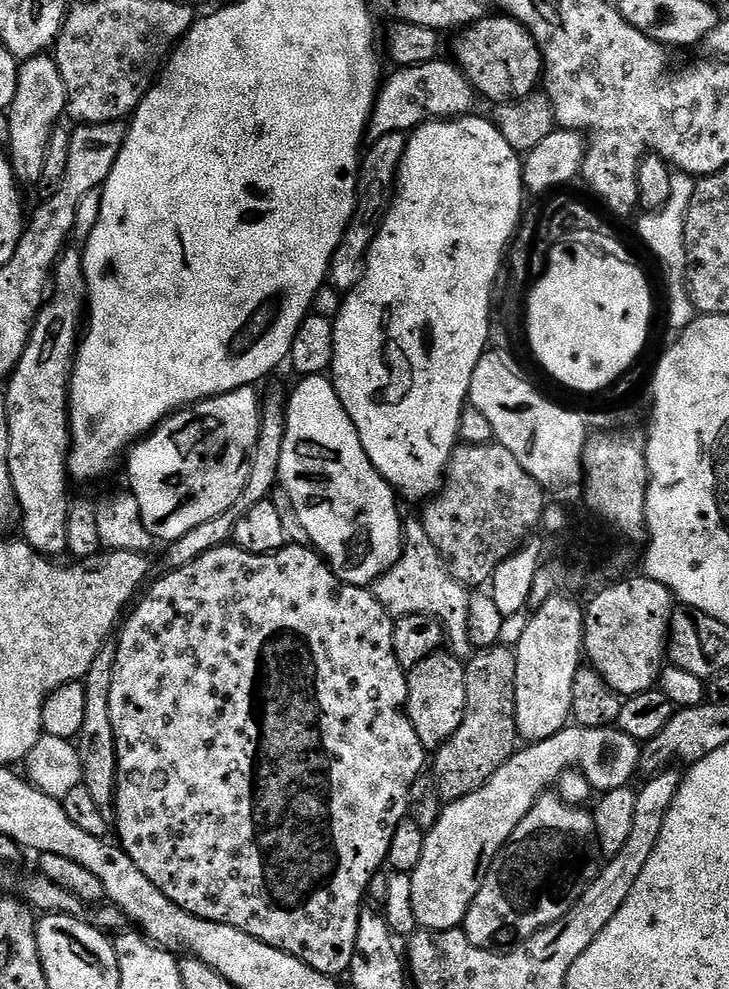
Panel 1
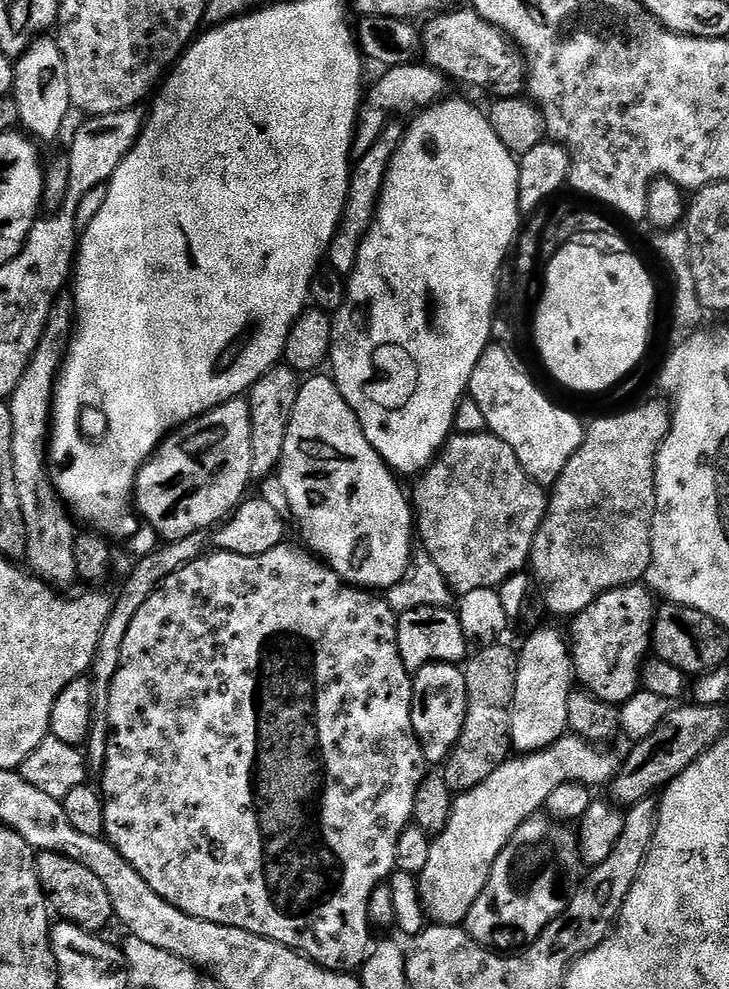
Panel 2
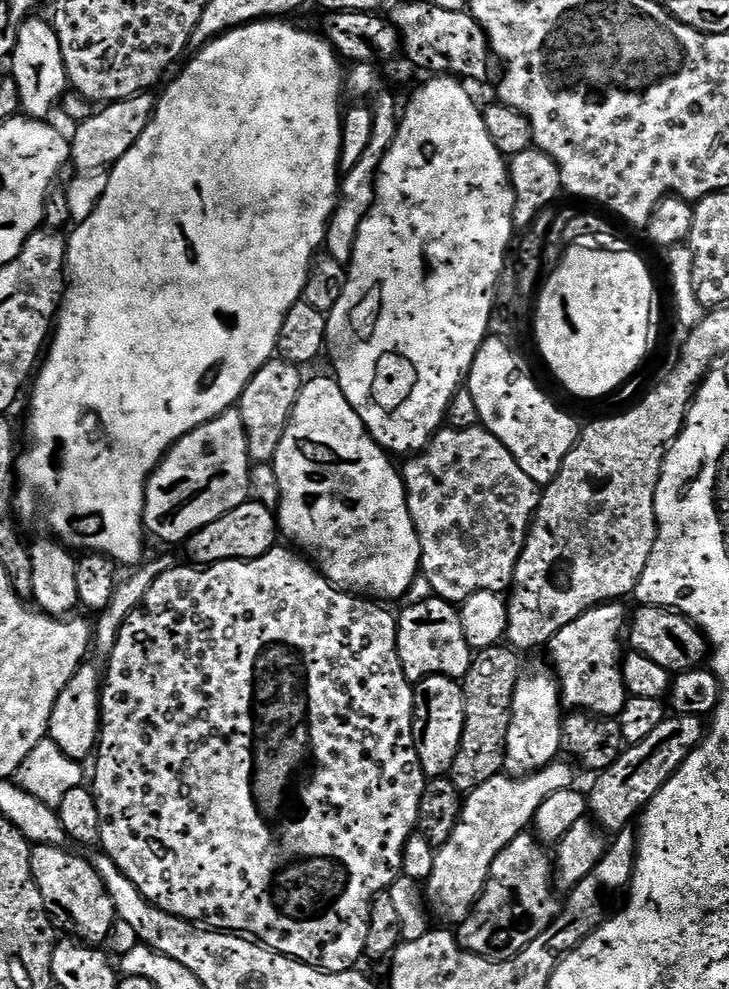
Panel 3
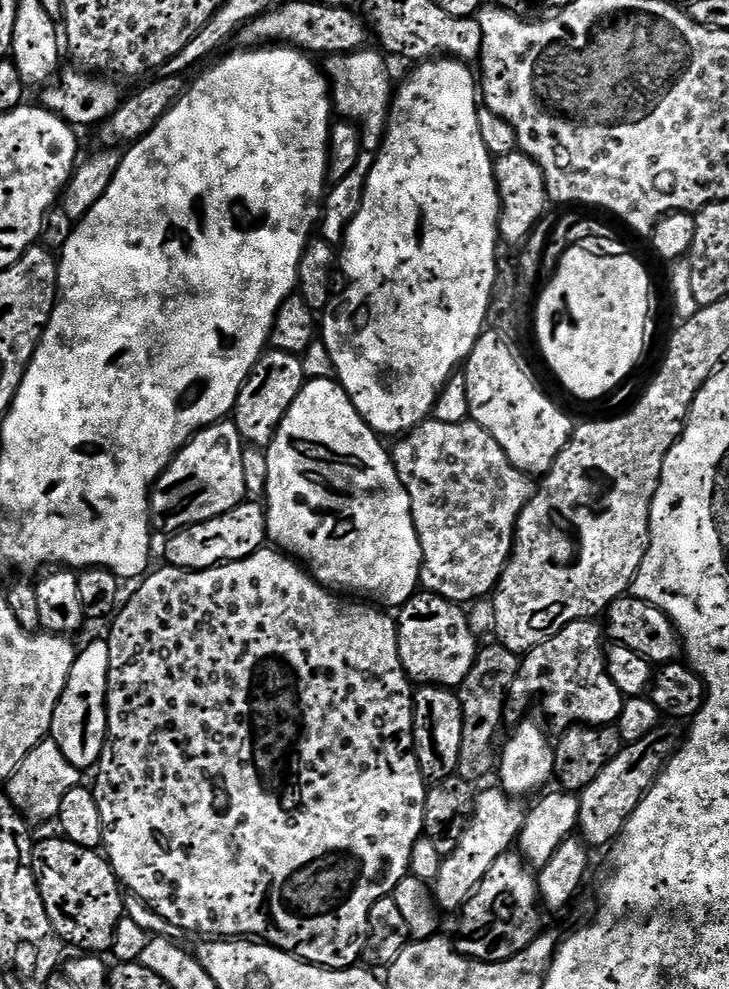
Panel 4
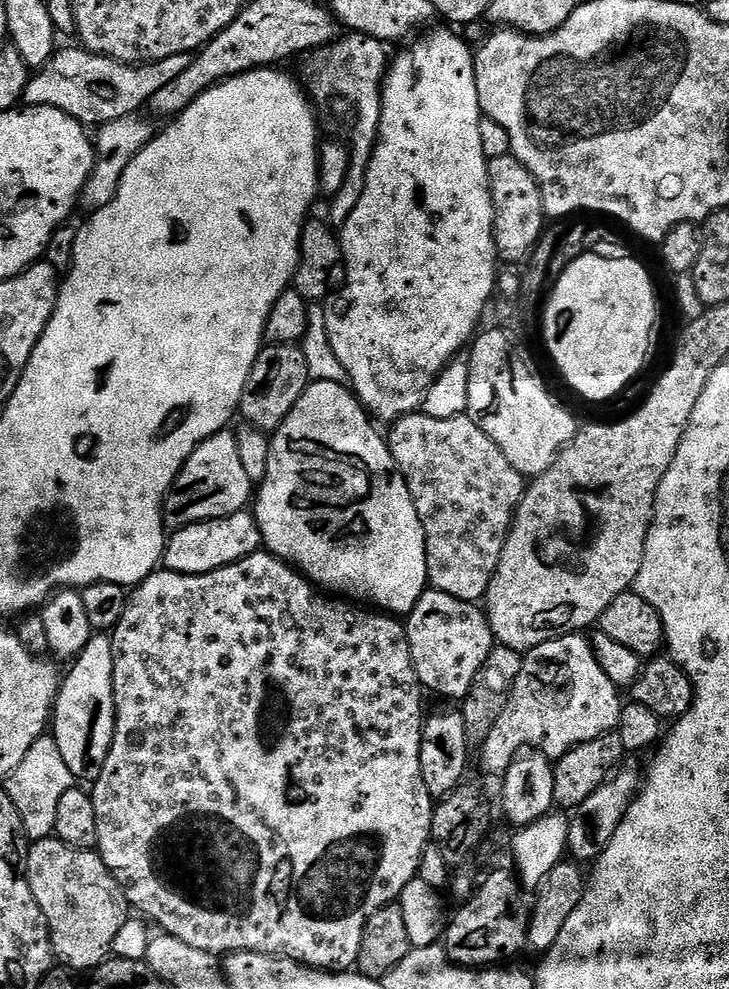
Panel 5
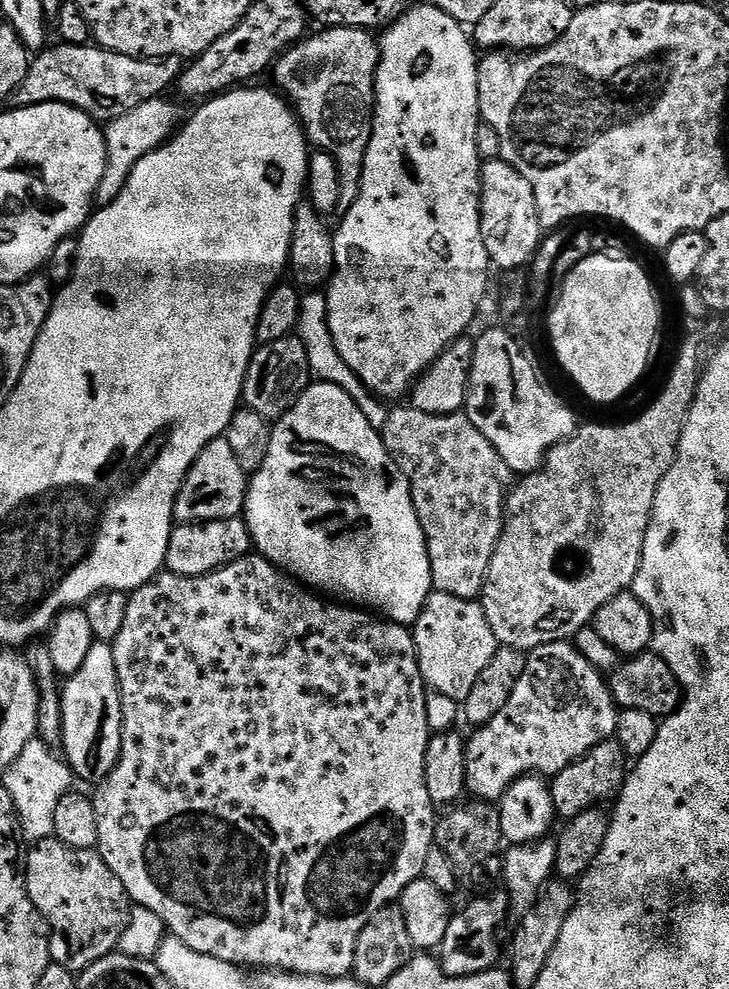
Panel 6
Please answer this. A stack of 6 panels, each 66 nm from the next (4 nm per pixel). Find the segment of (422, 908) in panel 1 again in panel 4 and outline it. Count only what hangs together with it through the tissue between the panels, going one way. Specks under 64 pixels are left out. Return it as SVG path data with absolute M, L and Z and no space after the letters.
M493 786L477 795L476 814L468 821L468 827L464 829L456 849L445 855L442 870L438 870L438 878L434 881L437 905L445 913L459 913L482 882L482 878L486 878L486 870L490 870L498 857L517 843L525 815L525 805L519 799L508 796L499 787Z

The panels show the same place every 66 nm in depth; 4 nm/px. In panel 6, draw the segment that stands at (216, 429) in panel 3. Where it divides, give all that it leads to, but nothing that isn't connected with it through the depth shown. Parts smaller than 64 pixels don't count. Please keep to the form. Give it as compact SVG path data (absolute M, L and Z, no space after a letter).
M221 438L210 442L206 446L206 450L202 450L202 454L198 454L194 466L190 466L190 470L182 482L182 490L176 499L175 523L198 524L206 520L225 520L240 516L244 510L244 500L248 497L248 482L249 477L242 470L242 466L238 466L238 458L228 439Z

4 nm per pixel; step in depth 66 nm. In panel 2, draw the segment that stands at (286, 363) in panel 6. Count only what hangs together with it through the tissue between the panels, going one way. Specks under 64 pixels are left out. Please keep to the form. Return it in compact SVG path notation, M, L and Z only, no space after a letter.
M277 366L271 368L247 393L246 399L250 406L250 418L252 419L250 470L253 481L263 482L280 467L280 459L286 446L286 430L290 426L294 402L298 402L301 383L301 377L293 368Z

